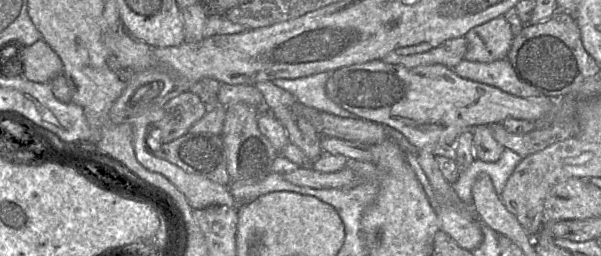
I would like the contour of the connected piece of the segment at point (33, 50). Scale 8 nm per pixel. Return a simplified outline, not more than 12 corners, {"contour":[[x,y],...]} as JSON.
{"contour":[[42,39],[23,47],[24,76],[50,83],[63,72]]}

